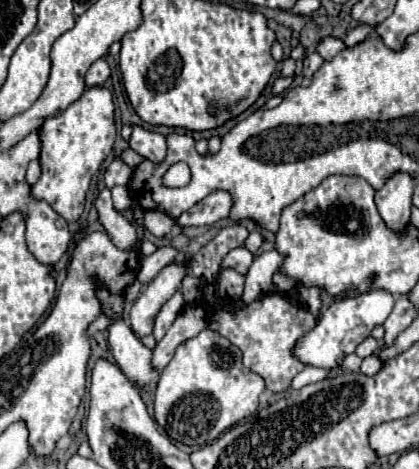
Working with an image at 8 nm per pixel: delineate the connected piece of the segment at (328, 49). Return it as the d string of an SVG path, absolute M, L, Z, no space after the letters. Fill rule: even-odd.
M327 37L327 39L323 39L321 43L319 43L319 47L317 47L317 53L325 59L325 61L329 61L329 59L333 59L339 51L343 51L345 49L345 43L341 41L341 39L333 39L333 37Z

